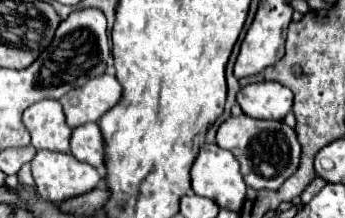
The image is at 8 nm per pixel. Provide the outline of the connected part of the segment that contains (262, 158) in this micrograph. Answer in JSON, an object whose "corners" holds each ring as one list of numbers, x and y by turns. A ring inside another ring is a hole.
{"corners":[[247,115,229,117,217,129,217,145,235,155,247,187,253,189,279,189,299,167,299,141,283,121,259,121]]}

